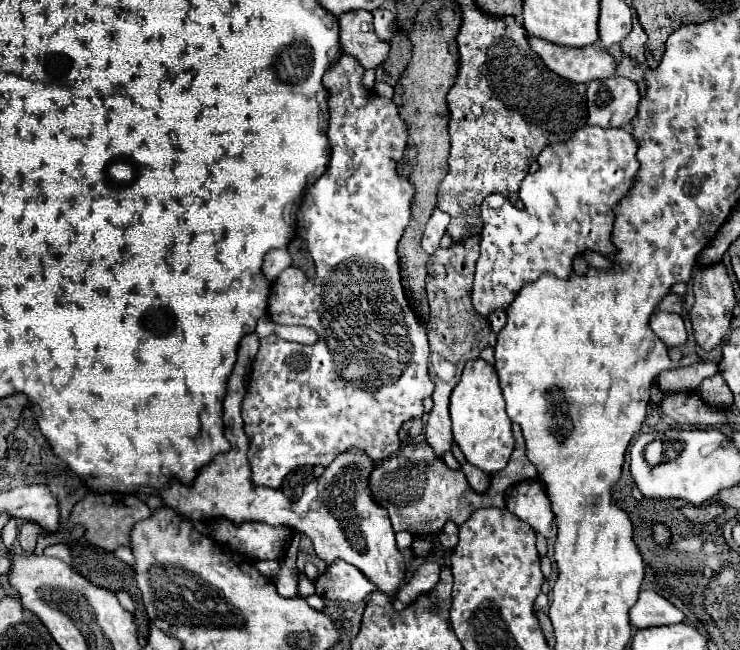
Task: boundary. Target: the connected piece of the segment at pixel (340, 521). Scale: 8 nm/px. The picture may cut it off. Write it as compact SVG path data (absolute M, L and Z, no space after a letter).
M248 334L238 348L238 360L234 370L228 378L228 392L224 398L224 424L226 424L226 438L230 440L230 452L224 452L200 468L196 480L192 484L180 484L180 480L170 480L166 488L160 488L158 494L166 506L174 508L188 520L216 520L228 518L236 524L254 520L266 522L272 526L288 526L294 530L304 532L310 536L314 550L320 560L332 564L336 560L344 560L376 584L376 588L390 598L396 600L400 584L406 576L406 562L396 548L394 530L388 518L388 512L380 508L368 490L368 476L374 468L374 462L366 454L340 454L326 472L310 482L304 488L300 500L290 502L280 490L256 486L250 480L250 466L248 466L248 438L244 434L244 422L240 416L240 404L246 394L250 366L258 352L258 336Z

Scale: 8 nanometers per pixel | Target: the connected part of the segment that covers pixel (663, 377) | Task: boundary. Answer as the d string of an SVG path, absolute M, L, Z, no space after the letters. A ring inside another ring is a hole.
M714 362L692 364L692 366L660 372L658 374L658 384L660 384L662 392L674 392L674 390L684 390L684 388L698 388L702 380L706 380L708 376L714 376L716 372L718 372L718 366Z

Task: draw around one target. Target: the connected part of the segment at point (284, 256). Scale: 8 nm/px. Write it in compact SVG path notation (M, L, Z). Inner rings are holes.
M280 248L280 250L272 250L272 252L268 252L268 256L264 256L264 268L262 268L262 272L272 282L272 280L276 280L276 276L282 270L286 270L290 266L292 266L292 258L290 258L288 250Z

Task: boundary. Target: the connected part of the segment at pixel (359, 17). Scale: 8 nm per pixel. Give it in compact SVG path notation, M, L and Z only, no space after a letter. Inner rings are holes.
M368 10L346 12L338 16L340 24L340 44L342 52L356 58L356 62L368 70L378 68L386 62L390 52L390 42L380 40L374 34L372 14Z

